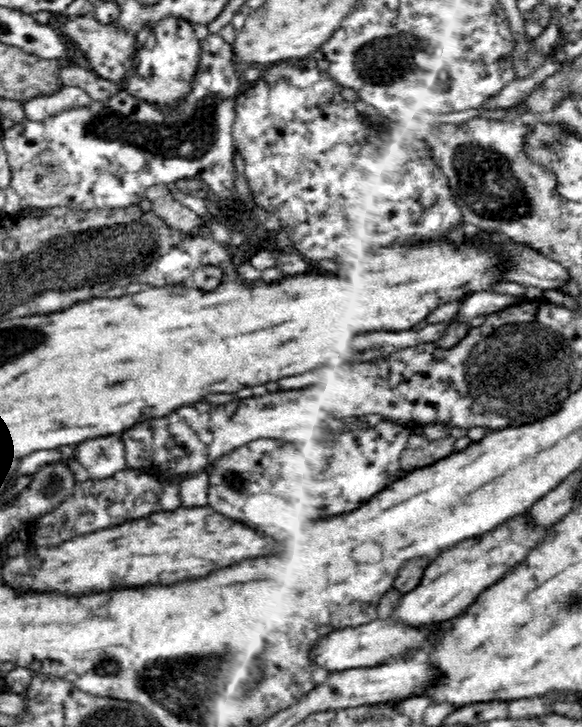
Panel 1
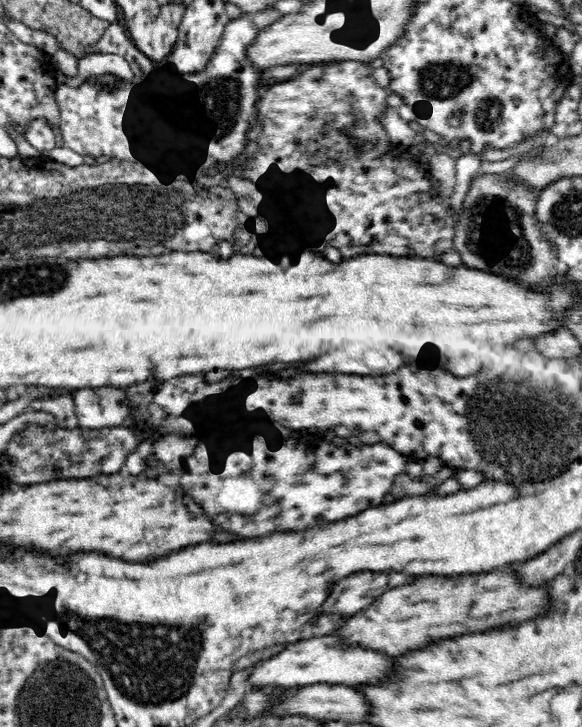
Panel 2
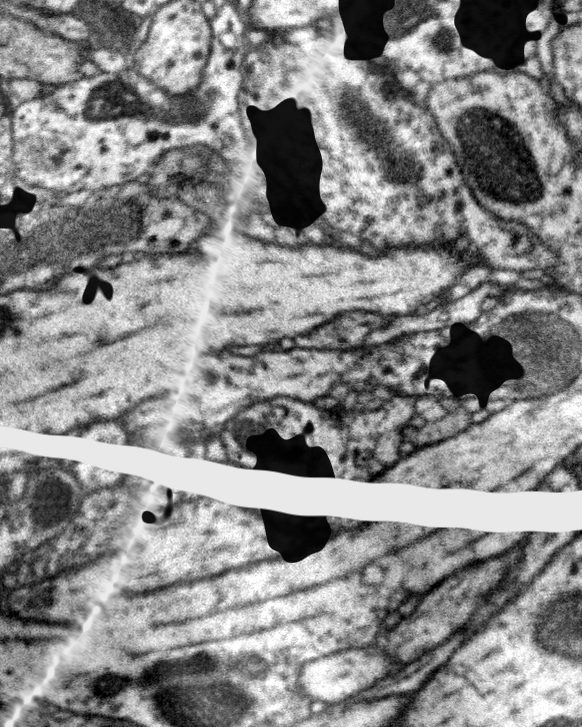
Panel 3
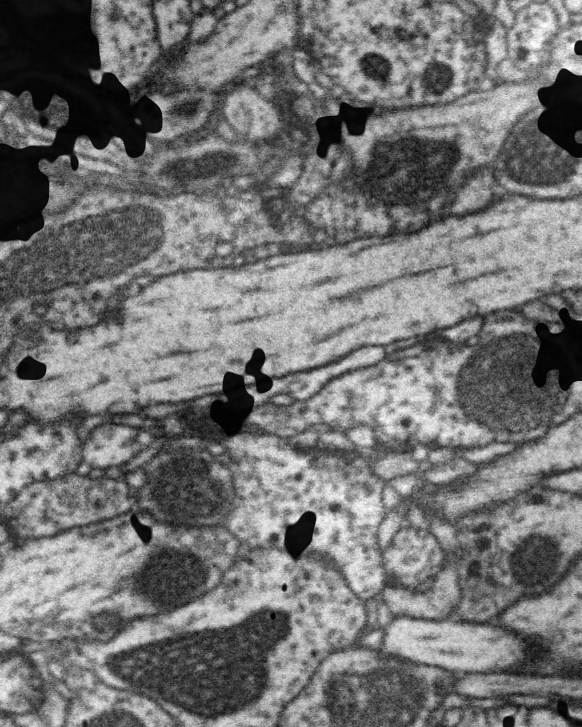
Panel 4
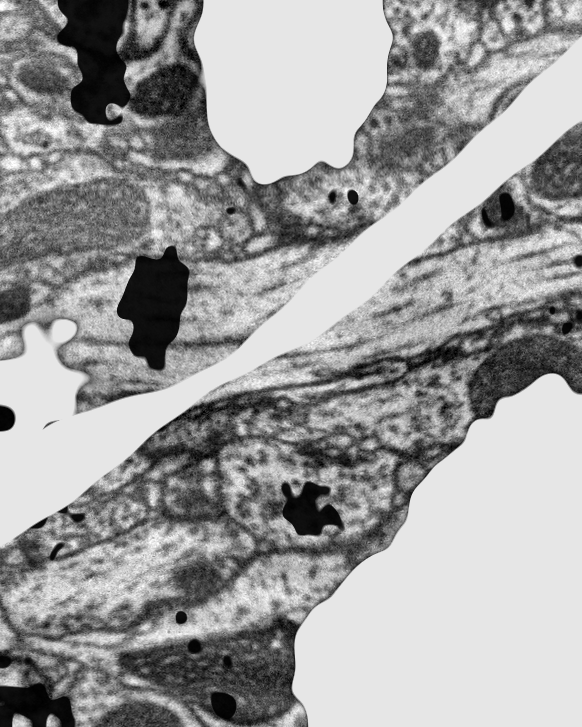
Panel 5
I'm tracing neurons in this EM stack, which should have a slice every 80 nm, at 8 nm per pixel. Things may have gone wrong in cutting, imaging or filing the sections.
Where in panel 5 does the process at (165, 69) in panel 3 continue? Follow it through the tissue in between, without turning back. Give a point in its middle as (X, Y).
(152, 0)

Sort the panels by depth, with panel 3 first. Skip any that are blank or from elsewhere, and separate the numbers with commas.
3, 1, 2, 5, 4

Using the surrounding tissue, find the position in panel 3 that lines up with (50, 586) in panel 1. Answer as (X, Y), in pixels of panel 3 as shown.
(38, 621)

